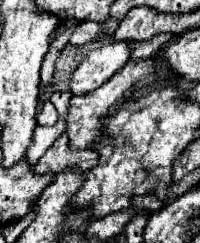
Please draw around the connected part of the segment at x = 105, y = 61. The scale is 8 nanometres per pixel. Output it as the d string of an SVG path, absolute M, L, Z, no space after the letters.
M108 42L90 52L74 70L70 80L72 94L88 94L108 82L130 60L128 42Z

